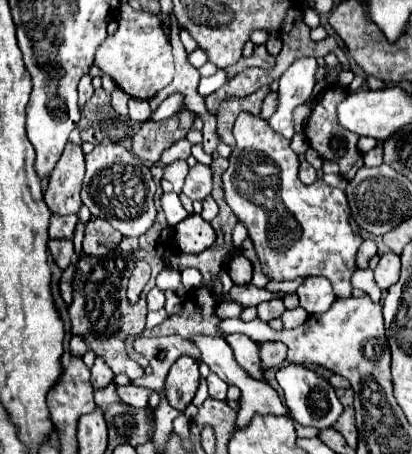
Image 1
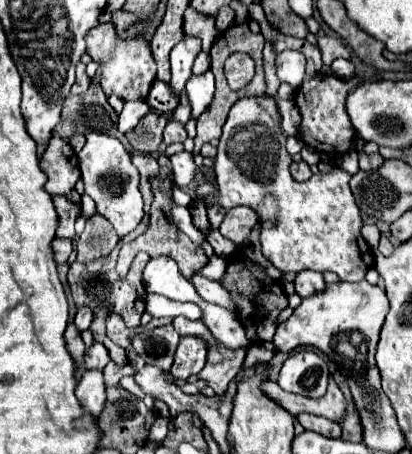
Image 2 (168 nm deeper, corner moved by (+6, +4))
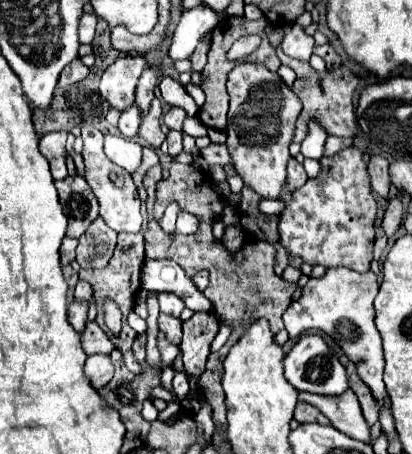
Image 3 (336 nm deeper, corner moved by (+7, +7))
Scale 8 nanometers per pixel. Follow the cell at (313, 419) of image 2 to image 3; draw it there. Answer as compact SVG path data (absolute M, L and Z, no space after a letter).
M299 402L295 408L295 420L303 422L319 422L319 424L331 424L315 406L311 406L309 402Z

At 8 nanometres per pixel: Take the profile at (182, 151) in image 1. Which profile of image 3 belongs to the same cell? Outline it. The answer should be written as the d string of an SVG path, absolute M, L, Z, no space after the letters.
M173 106L173 108L165 114L165 124L167 124L171 130L181 130L183 120L185 120L185 110L183 110L183 108Z

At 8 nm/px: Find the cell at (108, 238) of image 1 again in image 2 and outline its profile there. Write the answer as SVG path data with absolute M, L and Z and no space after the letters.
M94 213L90 219L86 219L86 227L76 239L76 261L88 263L90 259L106 257L118 241L120 237L114 231L112 223Z

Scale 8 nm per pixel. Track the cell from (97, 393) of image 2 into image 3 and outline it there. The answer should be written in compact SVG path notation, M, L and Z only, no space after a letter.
M93 354L85 362L85 374L91 378L93 388L103 388L113 378L113 362L109 354Z

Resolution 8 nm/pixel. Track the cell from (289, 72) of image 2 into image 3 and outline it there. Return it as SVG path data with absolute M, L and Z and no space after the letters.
M297 22L283 28L283 52L297 60L309 60L313 52L313 36L309 36Z

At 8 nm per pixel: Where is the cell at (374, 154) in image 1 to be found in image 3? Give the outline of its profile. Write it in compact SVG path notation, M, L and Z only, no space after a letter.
M373 156L369 162L369 176L371 186L381 198L389 198L391 194L391 180L389 180L389 162L383 156Z

